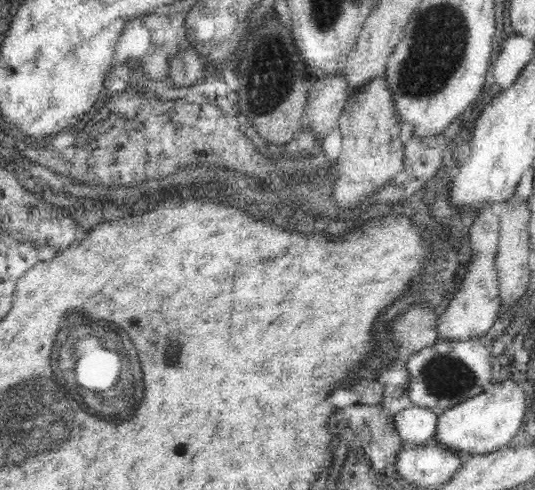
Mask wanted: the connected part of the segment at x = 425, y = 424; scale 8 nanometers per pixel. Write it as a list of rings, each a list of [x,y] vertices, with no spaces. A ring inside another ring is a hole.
[[[408,406],[398,413],[397,428],[406,446],[435,442],[439,412],[424,407]]]

